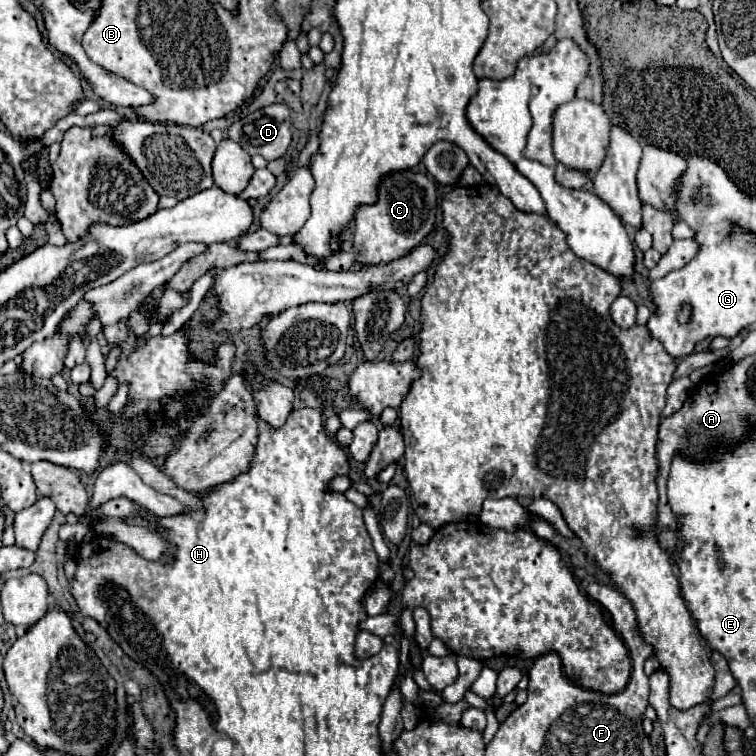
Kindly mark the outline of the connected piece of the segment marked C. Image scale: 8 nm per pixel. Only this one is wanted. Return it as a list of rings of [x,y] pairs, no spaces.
[[[399,170],[385,174],[379,182],[377,202],[361,204],[355,212],[353,250],[363,264],[387,264],[405,256],[433,230],[437,214],[437,188],[433,180],[419,170]]]

